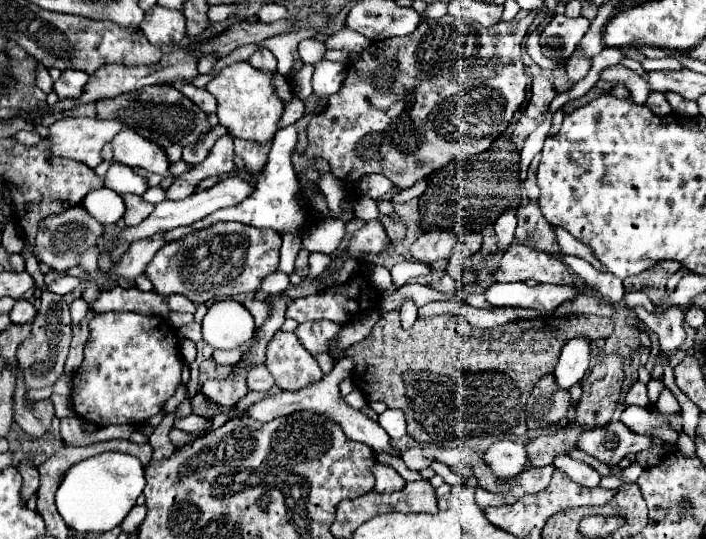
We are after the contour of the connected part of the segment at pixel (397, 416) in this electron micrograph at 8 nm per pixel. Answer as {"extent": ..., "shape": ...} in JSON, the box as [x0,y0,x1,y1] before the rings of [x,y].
{"extent":[377,409,407,439],"shape":[[[387,409],[379,421],[377,421],[391,439],[401,439],[407,435],[407,423],[405,423],[405,415],[397,409]]]}

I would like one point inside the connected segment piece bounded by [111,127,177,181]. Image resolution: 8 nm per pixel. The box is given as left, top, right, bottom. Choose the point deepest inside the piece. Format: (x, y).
(128, 148)

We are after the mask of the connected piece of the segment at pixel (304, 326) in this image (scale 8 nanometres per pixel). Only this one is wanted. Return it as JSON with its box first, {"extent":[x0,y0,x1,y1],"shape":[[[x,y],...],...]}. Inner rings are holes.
{"extent":[295,321,341,355],"shape":[[[307,321],[301,323],[295,333],[301,339],[303,347],[315,355],[321,351],[327,351],[327,341],[333,339],[339,333],[341,325],[333,325],[331,321]]]}

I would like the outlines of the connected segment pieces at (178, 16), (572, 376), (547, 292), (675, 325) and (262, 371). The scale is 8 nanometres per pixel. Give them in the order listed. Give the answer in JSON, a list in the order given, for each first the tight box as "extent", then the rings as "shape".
[{"extent":[139,5,185,45],"shape":[[[155,5],[145,13],[145,21],[139,25],[145,37],[153,45],[169,45],[185,37],[185,17],[177,9],[165,9]]]},{"extent":[553,337,591,389],"shape":[[[575,337],[571,339],[559,357],[559,363],[553,371],[557,385],[563,389],[569,389],[573,383],[581,381],[583,375],[589,369],[589,353],[591,353],[591,341],[587,337]]]},{"extent":[483,283,577,315],"shape":[[[493,283],[483,291],[483,297],[489,305],[495,307],[529,307],[547,315],[553,313],[553,309],[563,301],[573,299],[577,293],[577,289],[563,285],[539,283],[535,287],[529,287],[527,283]]]},{"extent":[635,305,685,357],"shape":[[[677,305],[665,309],[659,317],[643,313],[641,307],[635,307],[635,311],[639,313],[639,319],[647,325],[647,329],[657,333],[664,354],[662,357],[667,357],[666,354],[681,347],[681,343],[685,341],[685,329],[683,329],[683,311]]]},{"extent":[247,365,273,391],"shape":[[[259,365],[259,367],[255,367],[255,369],[249,371],[247,385],[253,391],[267,391],[267,389],[273,387],[273,377],[271,377],[271,373],[263,365]]]}]

